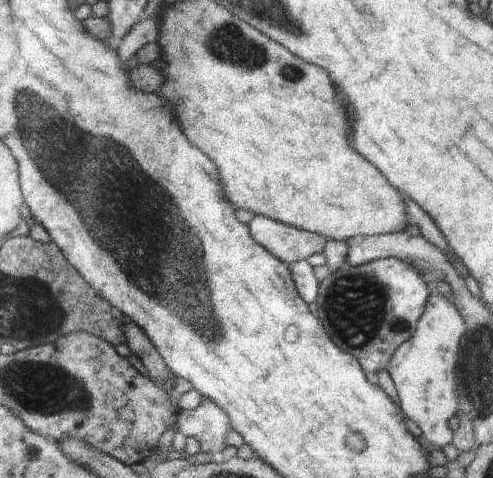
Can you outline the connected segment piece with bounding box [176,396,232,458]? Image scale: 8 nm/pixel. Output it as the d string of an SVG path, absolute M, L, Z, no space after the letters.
M201 396L200 401L194 409L180 410L180 420L176 420L177 431L198 440L200 452L219 458L227 446L231 420L224 409L210 398Z

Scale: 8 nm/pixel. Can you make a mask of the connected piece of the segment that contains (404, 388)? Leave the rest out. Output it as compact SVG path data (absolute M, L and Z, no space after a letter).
M431 294L415 334L402 344L391 358L387 371L394 382L400 408L416 423L426 440L442 449L453 442L448 420L456 414L460 400L456 400L456 366L459 366L461 346L467 338L467 322L448 298Z

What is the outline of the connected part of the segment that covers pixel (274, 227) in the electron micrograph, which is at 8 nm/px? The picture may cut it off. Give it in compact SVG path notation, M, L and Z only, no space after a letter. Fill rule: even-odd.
M255 215L249 226L256 242L290 266L313 254L320 254L327 243L327 238L319 233L282 224L262 215Z

